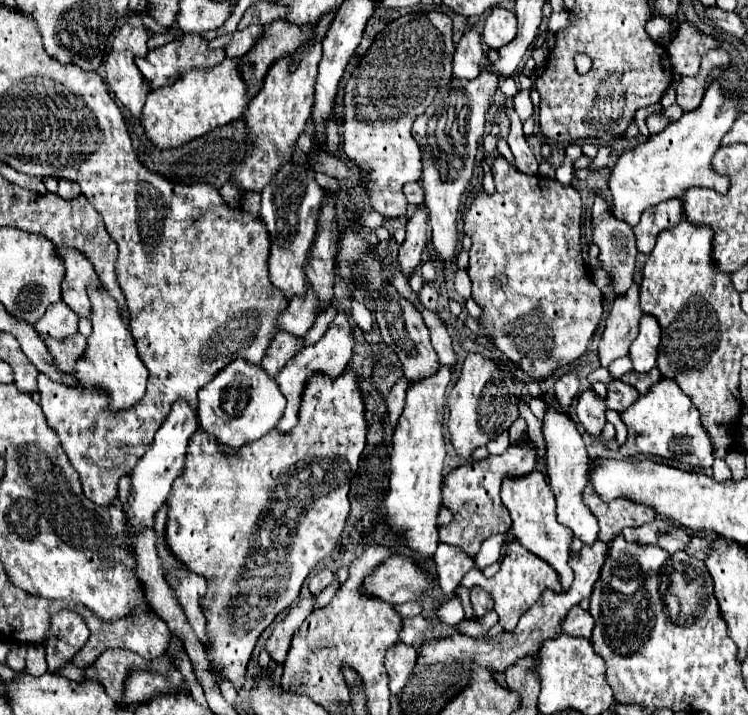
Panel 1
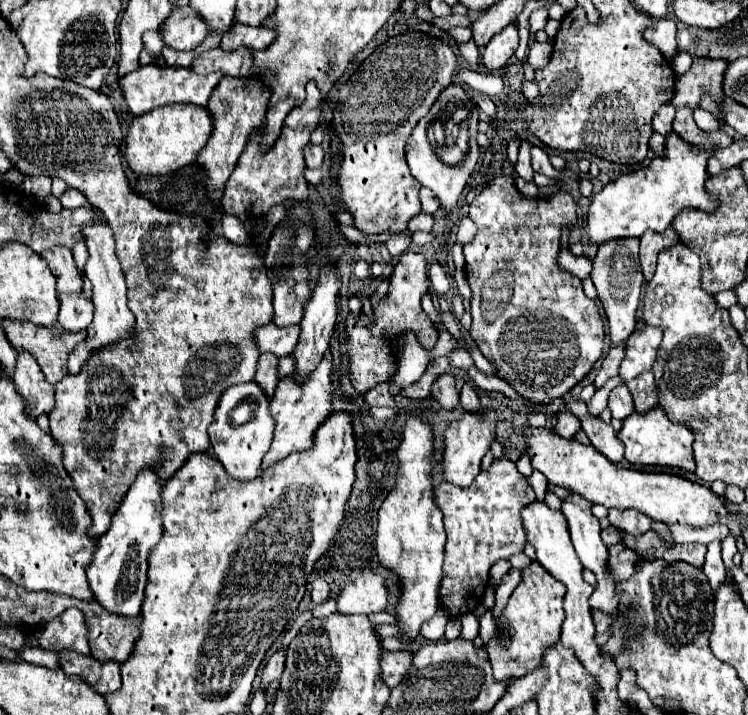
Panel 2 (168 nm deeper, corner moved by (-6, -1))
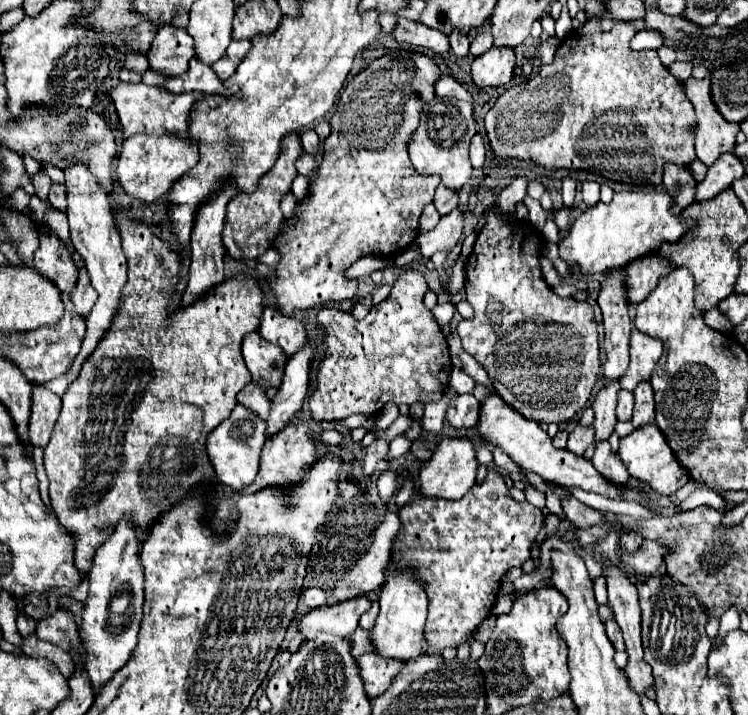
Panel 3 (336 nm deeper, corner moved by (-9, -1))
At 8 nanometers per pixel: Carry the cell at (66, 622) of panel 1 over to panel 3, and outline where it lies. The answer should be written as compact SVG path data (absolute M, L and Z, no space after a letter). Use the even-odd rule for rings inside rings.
M59 608L51 616L39 620L35 634L41 640L47 640L51 644L57 644L63 650L77 648L81 652L81 656L85 656L85 650L83 650L83 646L79 642L77 624L73 620L73 614L71 612L65 612L65 608Z

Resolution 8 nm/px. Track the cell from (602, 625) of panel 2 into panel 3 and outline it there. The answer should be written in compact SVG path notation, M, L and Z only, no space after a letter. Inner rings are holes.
M607 620L607 622L605 622L605 630L607 630L607 636L609 636L611 644L615 644L615 650L625 650L623 636L621 636L619 626L615 624L615 620Z

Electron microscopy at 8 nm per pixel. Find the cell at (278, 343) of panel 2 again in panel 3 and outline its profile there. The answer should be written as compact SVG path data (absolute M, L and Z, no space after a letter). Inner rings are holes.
M257 332L247 334L241 348L253 382L257 382L261 388L279 388L285 368L285 356L281 348L267 344L267 340L263 340Z

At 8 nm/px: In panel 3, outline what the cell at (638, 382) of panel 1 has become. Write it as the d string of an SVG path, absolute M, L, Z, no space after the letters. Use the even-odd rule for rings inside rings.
M641 382L635 388L635 412L633 412L633 426L641 428L645 424L655 422L655 404L653 404L653 388L649 382Z

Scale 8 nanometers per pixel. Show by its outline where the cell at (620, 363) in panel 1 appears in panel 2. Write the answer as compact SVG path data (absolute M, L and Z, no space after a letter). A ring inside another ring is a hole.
M614 376L614 380L608 380L608 384L604 384L604 388L596 390L594 398L592 398L592 404L590 404L590 412L592 414L600 414L604 408L606 408L606 402L608 402L608 394L612 388L616 388L618 384L622 384L624 380L620 380L620 376Z

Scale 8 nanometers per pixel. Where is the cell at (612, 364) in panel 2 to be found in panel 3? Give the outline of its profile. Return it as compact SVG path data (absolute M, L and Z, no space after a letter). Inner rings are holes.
M619 382L603 386L595 398L593 398L593 412L595 412L595 444L599 440L609 440L609 436L615 430L617 416L615 416L615 406L617 406L617 392L619 392Z

